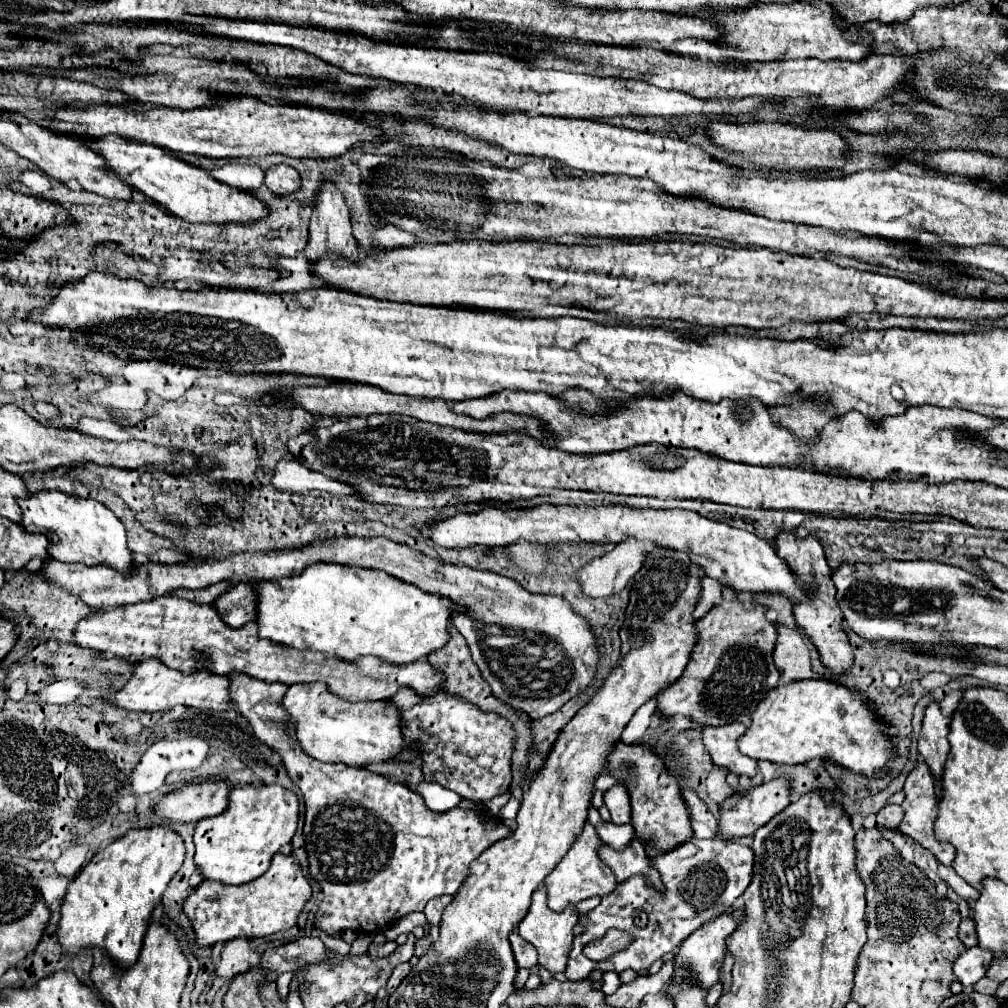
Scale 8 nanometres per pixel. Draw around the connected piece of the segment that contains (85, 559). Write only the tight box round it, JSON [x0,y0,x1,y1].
[20,491,138,577]

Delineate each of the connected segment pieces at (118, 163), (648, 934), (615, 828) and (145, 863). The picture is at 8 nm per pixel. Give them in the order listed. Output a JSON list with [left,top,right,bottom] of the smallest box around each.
[[82,137,266,223],[564,837,754,981],[588,807,634,849],[56,827,184,969]]

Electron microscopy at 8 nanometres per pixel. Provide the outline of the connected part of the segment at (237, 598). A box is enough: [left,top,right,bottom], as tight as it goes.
[212,583,256,627]

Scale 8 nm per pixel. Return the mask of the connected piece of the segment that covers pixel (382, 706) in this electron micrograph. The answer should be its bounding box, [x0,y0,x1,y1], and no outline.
[282,683,404,767]

